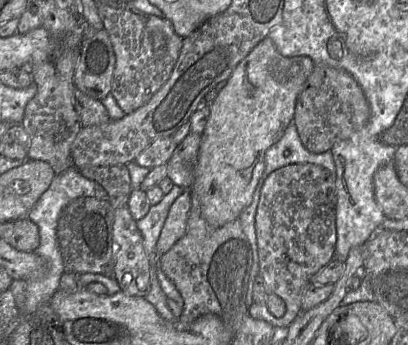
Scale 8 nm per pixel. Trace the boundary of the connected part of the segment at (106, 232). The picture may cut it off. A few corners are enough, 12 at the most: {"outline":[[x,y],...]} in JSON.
{"outline":[[108,200],[63,208],[57,242],[66,272],[113,276]]}

